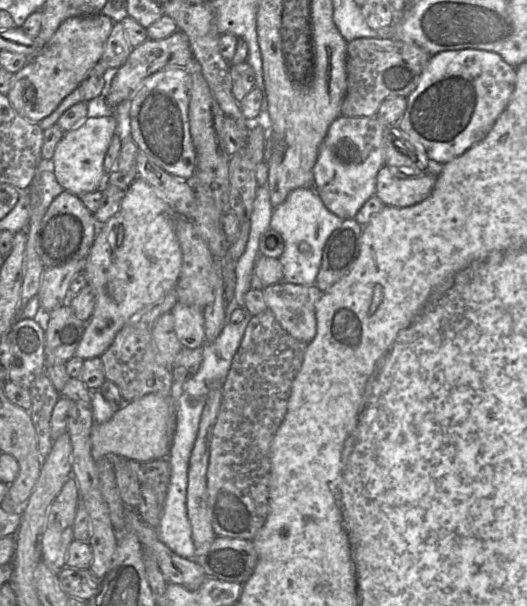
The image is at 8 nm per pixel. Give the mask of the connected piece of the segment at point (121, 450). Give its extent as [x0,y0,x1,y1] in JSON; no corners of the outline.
[90,393,170,462]

